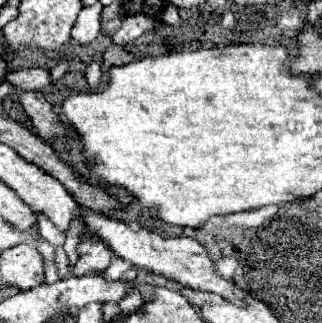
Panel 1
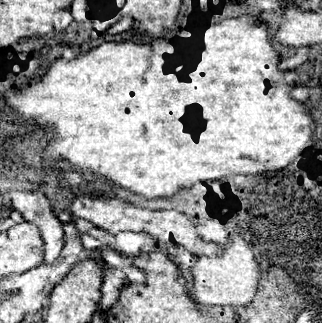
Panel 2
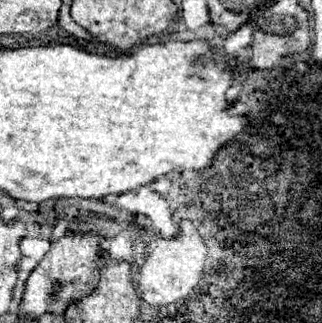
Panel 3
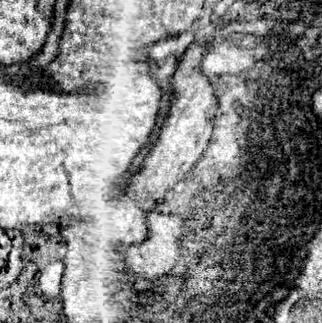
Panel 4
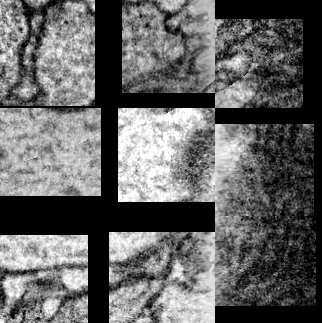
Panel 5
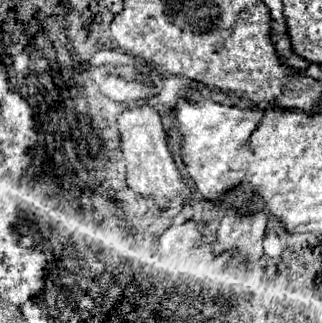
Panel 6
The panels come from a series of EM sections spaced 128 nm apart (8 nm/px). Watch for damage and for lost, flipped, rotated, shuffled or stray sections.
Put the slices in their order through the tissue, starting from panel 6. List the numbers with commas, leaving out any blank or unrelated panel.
6, 4, 5, 3, 2, 1

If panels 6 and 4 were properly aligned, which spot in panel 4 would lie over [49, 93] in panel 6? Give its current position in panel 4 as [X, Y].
[272, 66]

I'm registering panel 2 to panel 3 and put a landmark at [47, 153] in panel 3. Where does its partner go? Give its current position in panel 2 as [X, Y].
[73, 153]

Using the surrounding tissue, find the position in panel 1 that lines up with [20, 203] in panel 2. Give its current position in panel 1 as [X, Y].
[15, 224]

